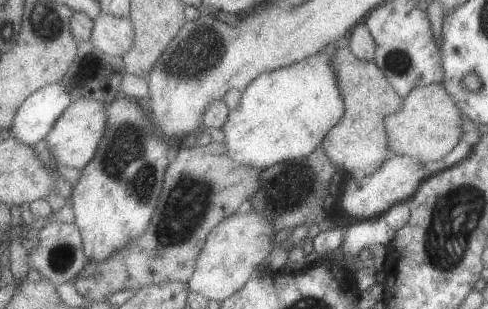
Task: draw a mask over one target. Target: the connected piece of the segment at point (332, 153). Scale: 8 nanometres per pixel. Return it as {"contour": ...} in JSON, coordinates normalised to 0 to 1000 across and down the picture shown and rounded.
{"contour":[[[709,133],[691,146],[678,178],[678,223],[707,343],[699,392],[672,424],[662,453],[662,489],[693,547],[711,547],[723,573],[742,576],[770,557],[803,502],[793,476],[787,385],[816,362],[826,324],[805,294],[799,269],[764,194],[738,197]]]}

